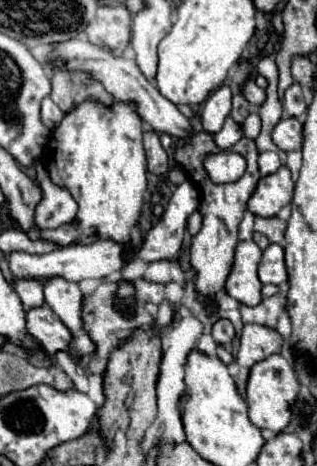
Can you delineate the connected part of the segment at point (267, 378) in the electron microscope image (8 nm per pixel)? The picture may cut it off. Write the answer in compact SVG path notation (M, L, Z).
M274 353L262 361L258 361L248 375L246 383L246 403L248 403L248 415L250 421L258 429L270 429L280 433L292 417L290 407L298 401L300 395L300 383L296 379L296 371L292 367L292 361L280 353Z

